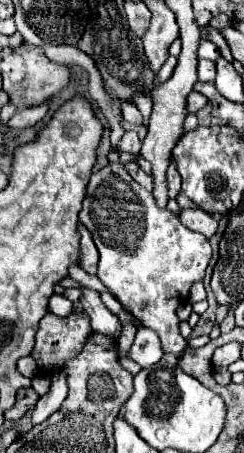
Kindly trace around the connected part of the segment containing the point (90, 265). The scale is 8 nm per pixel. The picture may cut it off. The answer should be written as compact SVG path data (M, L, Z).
M79 223L79 233L81 233L81 267L95 275L97 273L97 261L99 261L99 253L97 253L97 247L89 235L89 231L85 229L83 223Z

